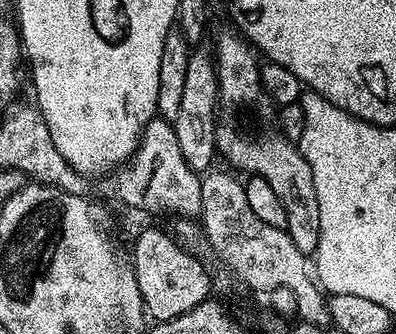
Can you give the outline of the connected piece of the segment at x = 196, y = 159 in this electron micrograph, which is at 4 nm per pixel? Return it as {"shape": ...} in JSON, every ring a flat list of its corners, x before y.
{"shape":[[193,48,188,55,186,84,182,90,182,104,178,110,178,119,172,122,172,129,178,137,178,148,182,151,182,159,186,159,188,166,199,175,213,168,212,157,215,158,217,156,217,108,216,62,213,50,211,48]]}

